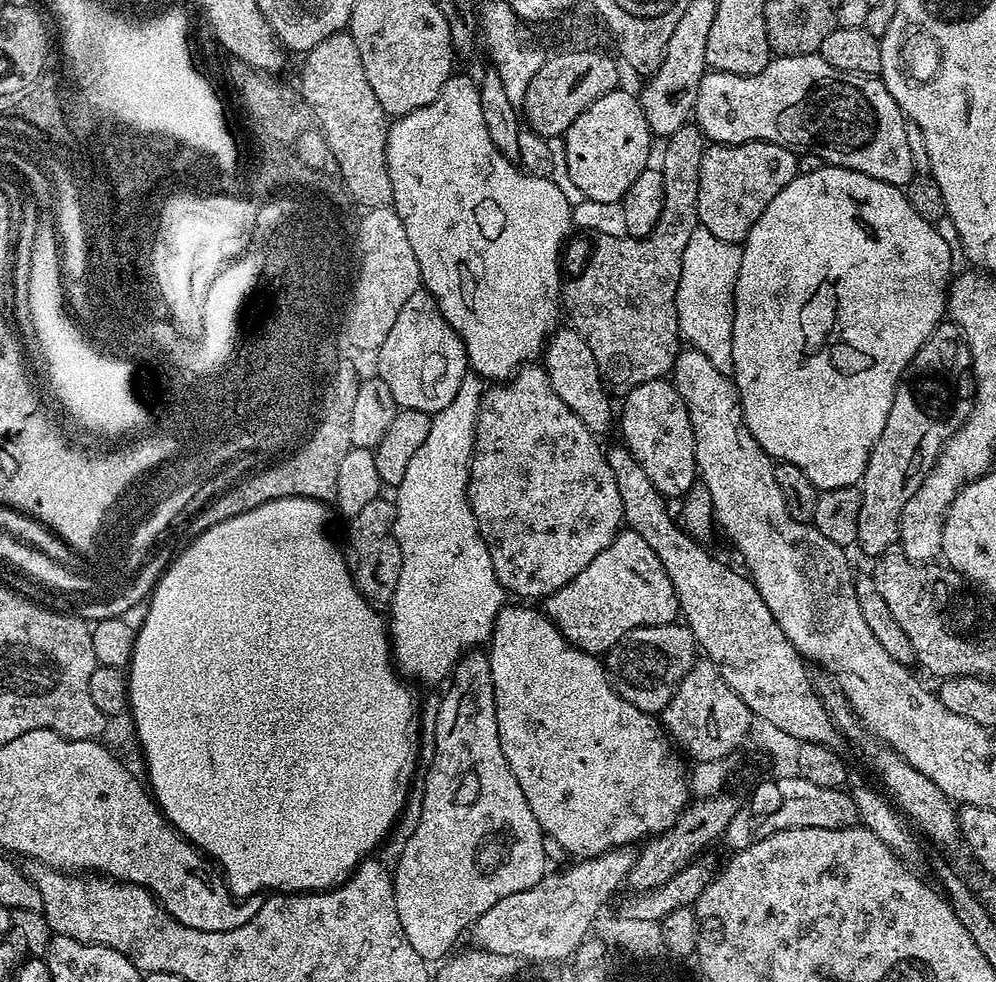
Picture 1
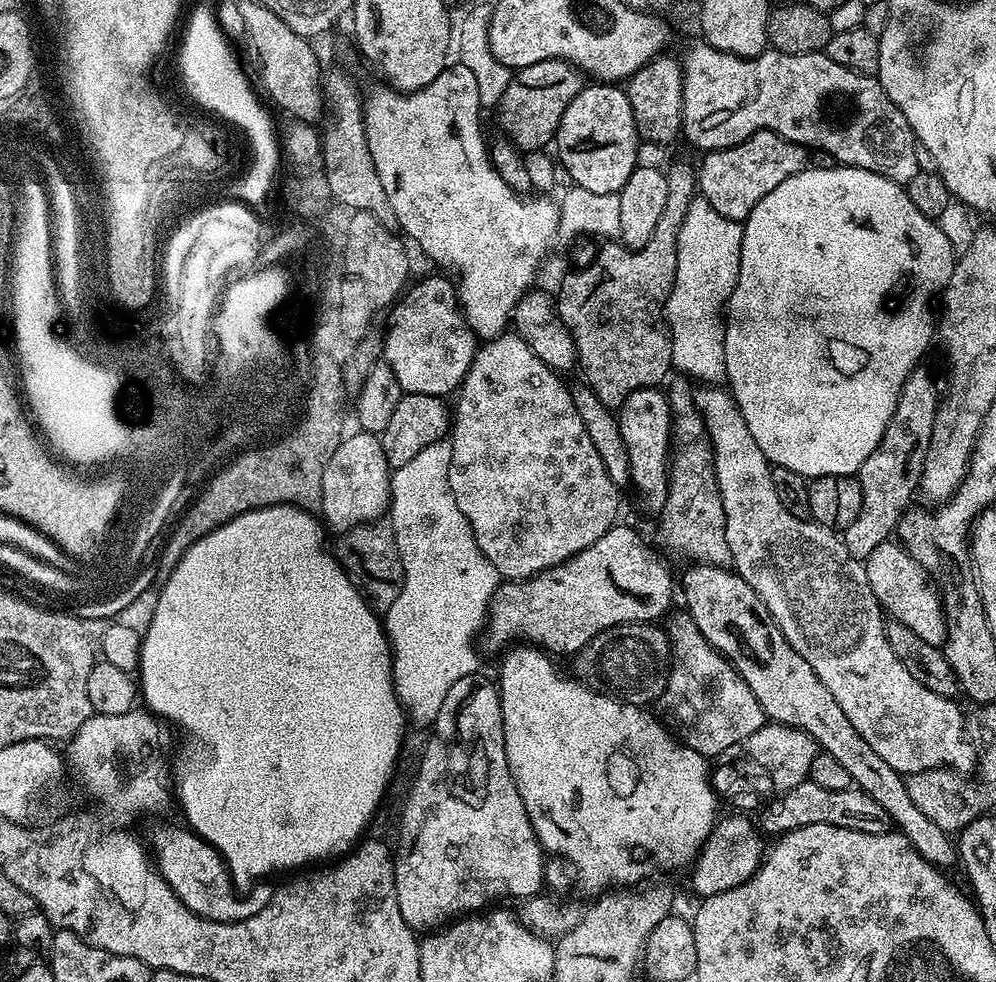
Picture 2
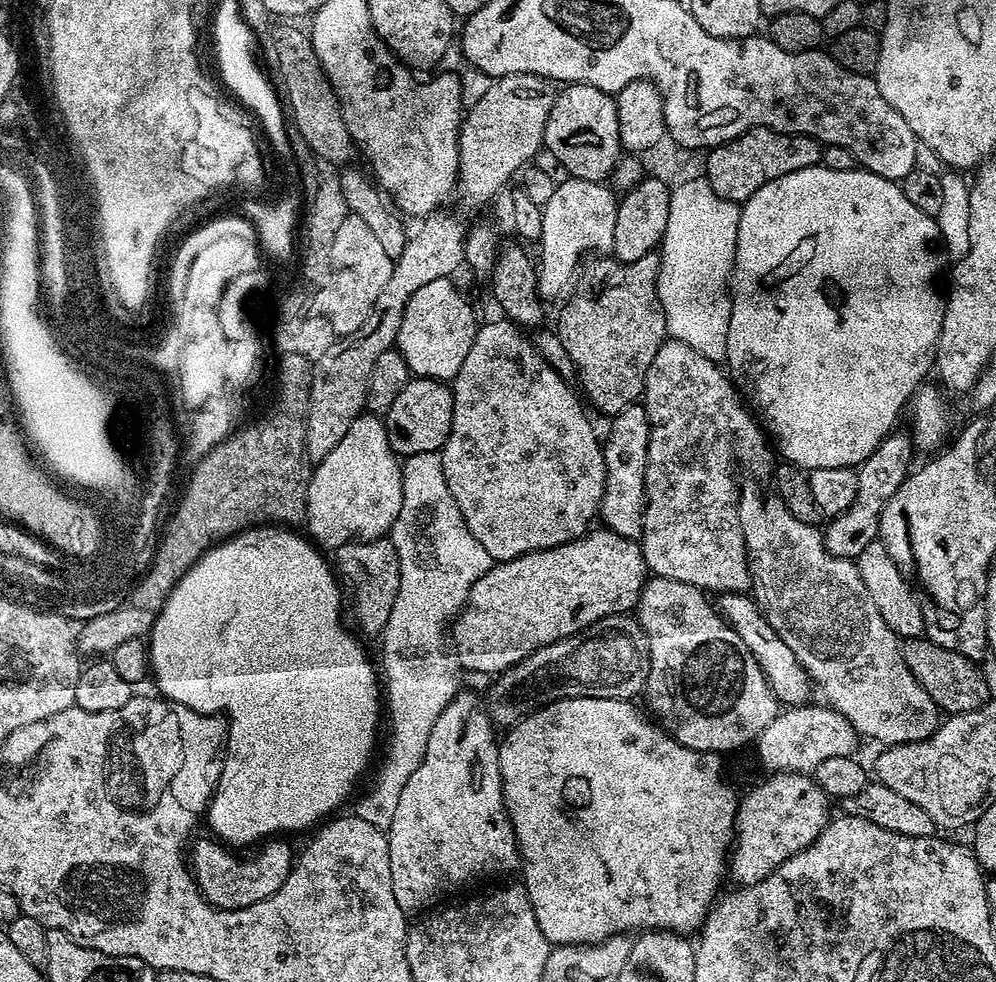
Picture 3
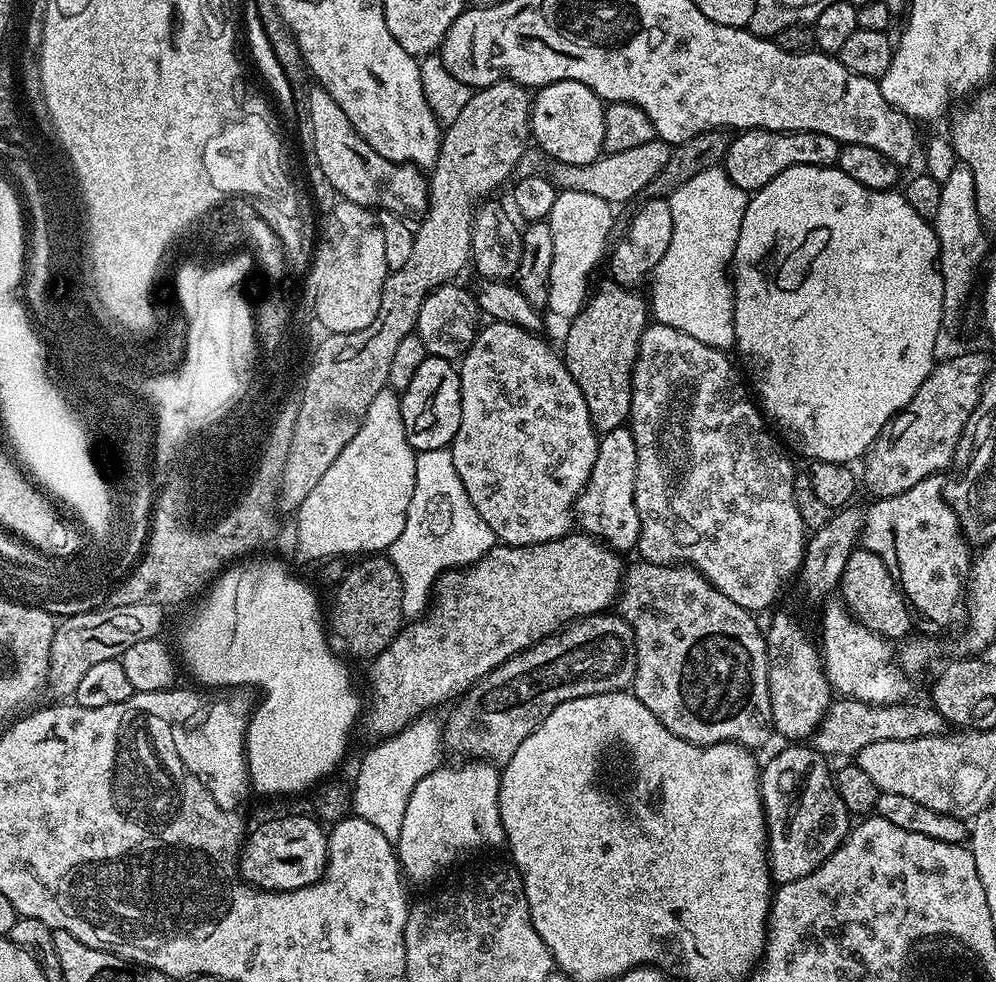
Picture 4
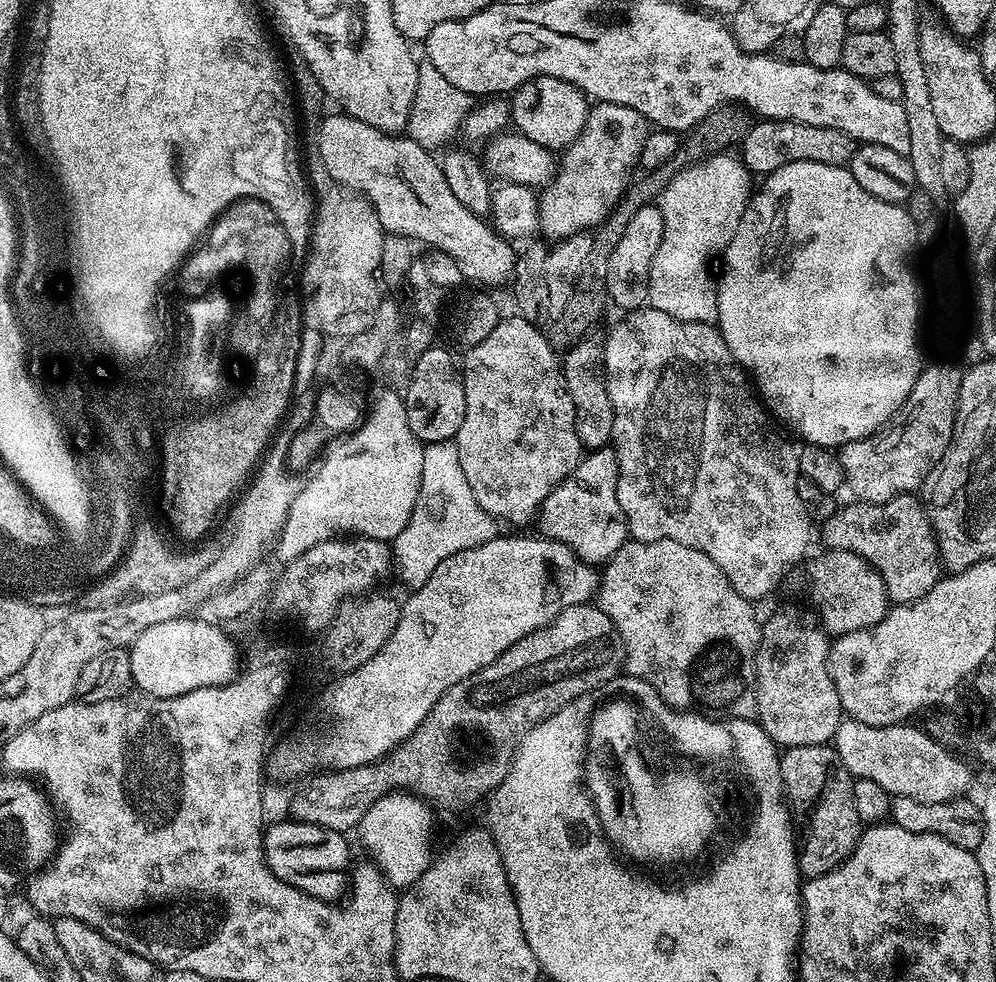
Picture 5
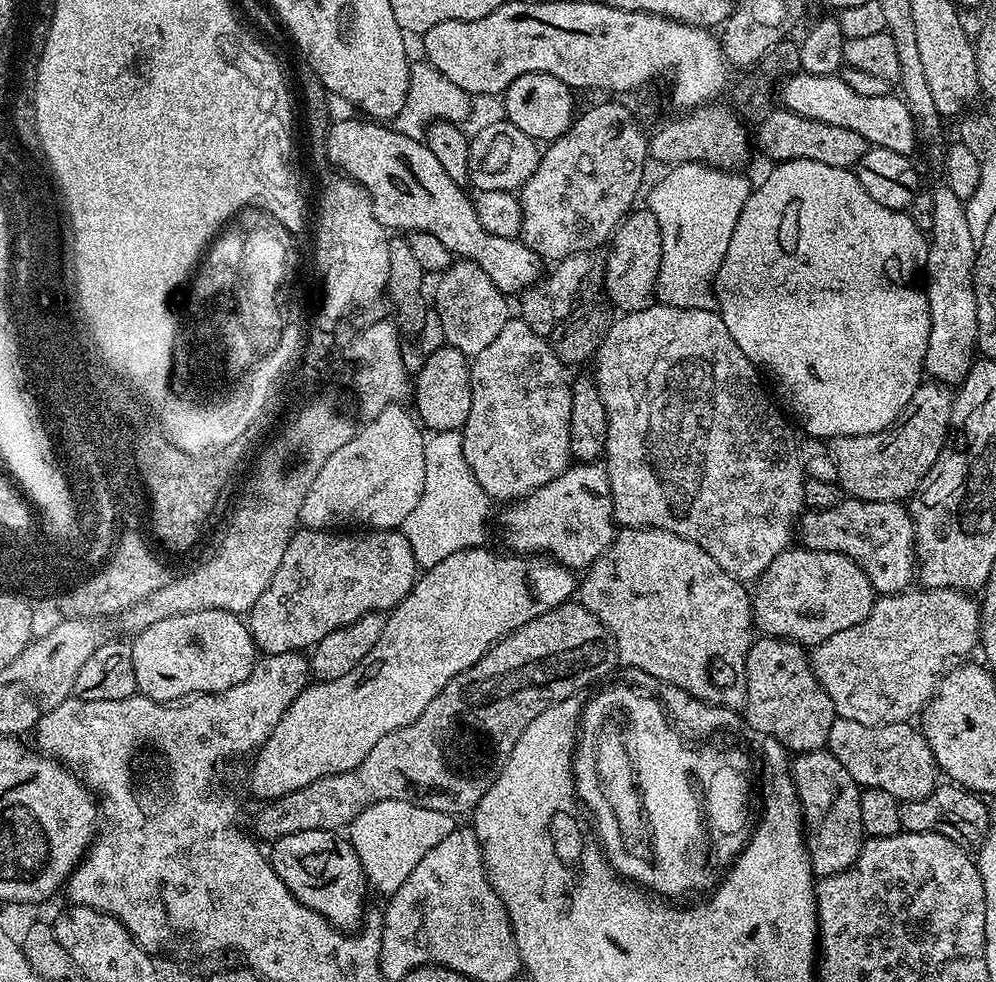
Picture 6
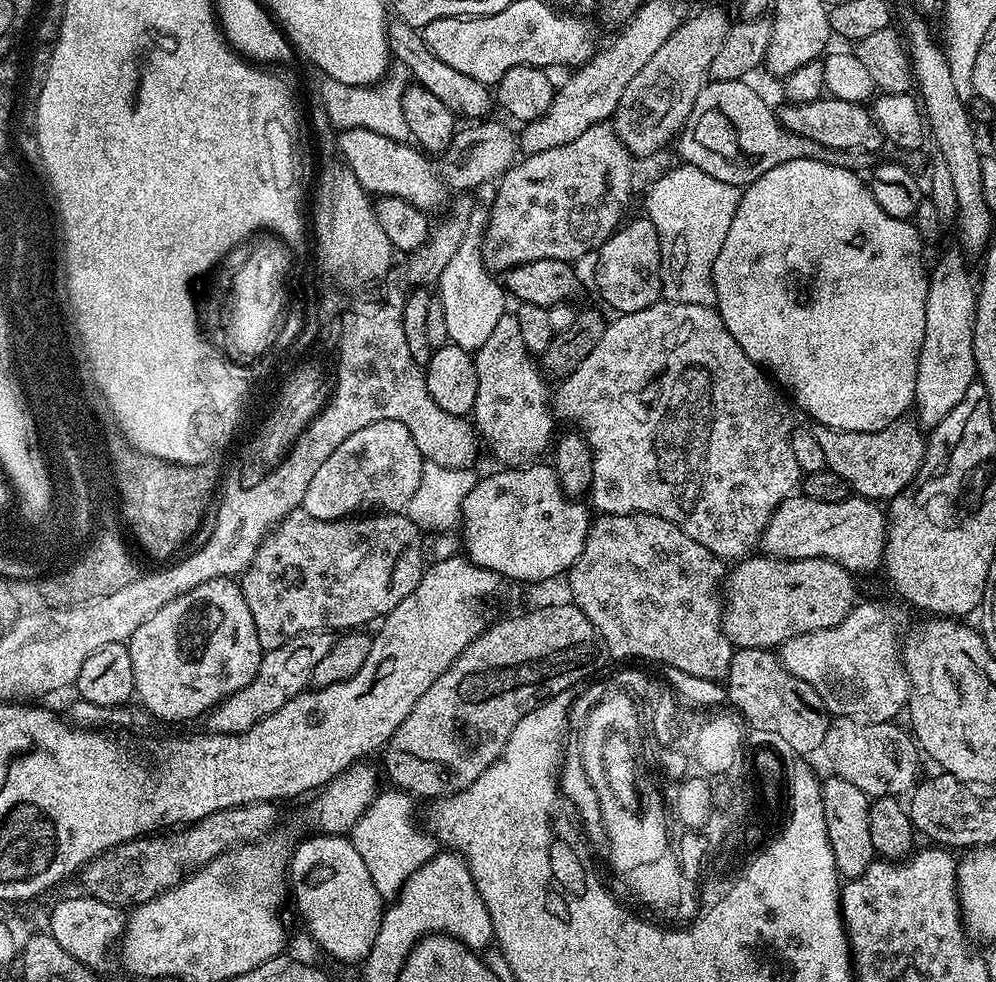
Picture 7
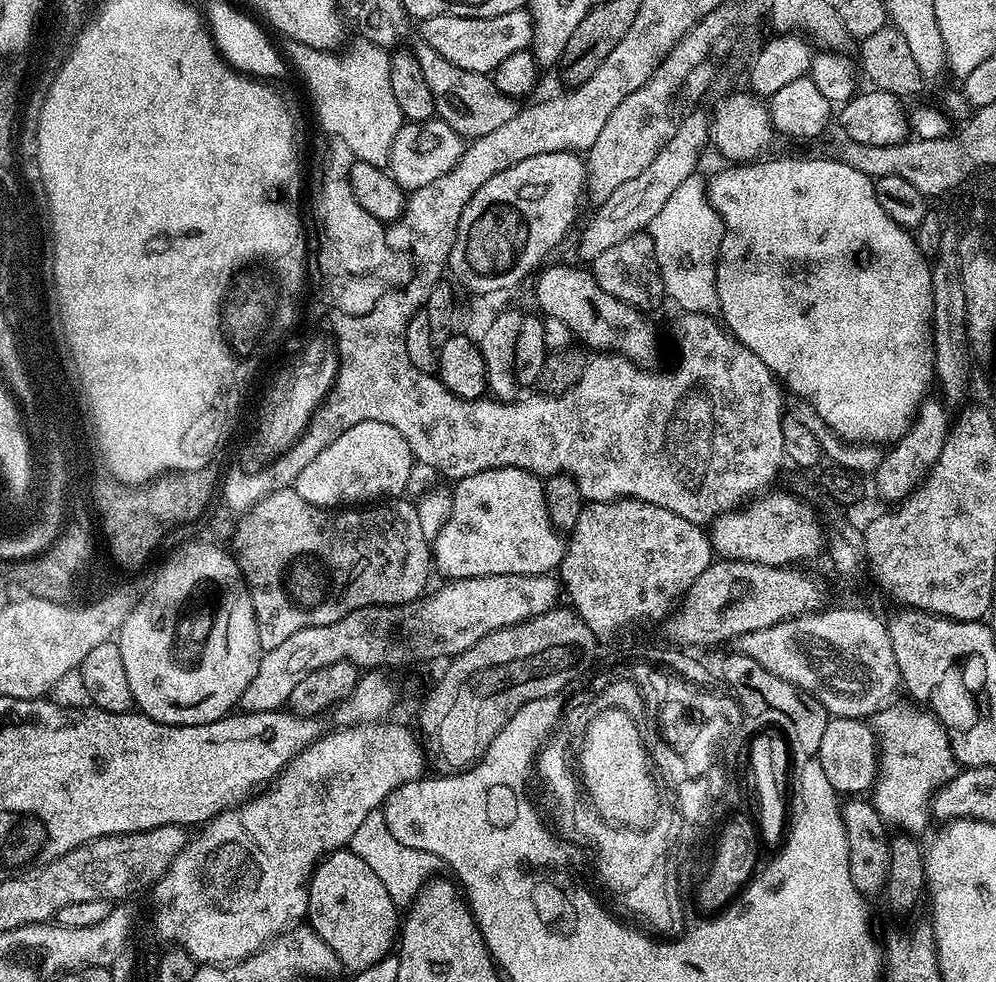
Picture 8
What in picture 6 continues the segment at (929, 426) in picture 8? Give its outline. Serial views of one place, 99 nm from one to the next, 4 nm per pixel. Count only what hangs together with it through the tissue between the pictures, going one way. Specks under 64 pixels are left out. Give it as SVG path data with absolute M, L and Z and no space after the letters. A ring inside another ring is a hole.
M940 182L937 188L933 187L931 193L934 222L928 240L928 252L922 261L922 287L930 310L930 334L926 342L924 371L933 381L945 386L959 386L972 368L978 352L976 288L972 284L972 267L976 264L978 244L970 236L965 201L961 196L954 194L946 182Z

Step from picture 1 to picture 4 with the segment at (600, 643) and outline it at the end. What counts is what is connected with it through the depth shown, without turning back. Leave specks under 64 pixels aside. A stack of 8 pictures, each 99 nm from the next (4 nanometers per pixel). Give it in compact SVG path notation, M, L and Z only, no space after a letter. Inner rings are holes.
M579 530L573 531L571 534L551 540L550 542L542 542L541 544L531 544L530 546L522 546L521 548L511 548L508 544L500 544L492 548L485 554L476 564L471 565L463 570L453 570L444 572L437 580L434 589L434 599L431 601L430 607L423 618L413 619L411 622L405 623L401 627L399 634L390 642L390 646L386 646L386 650L382 650L371 661L372 673L368 676L368 684L372 687L372 705L367 705L366 720L368 716L368 728L376 735L376 738L385 736L393 736L396 732L400 732L406 725L412 721L420 719L421 716L431 713L431 708L436 708L439 704L455 701L457 698L469 692L472 687L477 684L486 674L490 674L490 670L494 670L498 666L502 666L502 662L506 662L510 657L516 656L522 650L526 650L531 644L536 644L540 640L544 640L553 632L560 631L561 628L569 625L574 620L581 620L584 616L595 616L603 613L605 610L613 607L614 601L619 597L622 577L626 571L626 564L623 564L621 557L613 552L611 548L600 543L594 536L589 536Z

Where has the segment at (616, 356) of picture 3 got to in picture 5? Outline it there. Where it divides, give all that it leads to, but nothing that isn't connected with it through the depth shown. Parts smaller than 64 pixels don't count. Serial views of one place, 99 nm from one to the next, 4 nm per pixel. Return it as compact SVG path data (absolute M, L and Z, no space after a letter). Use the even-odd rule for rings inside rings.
M585 338L573 344L562 356L564 381L568 383L570 398L576 411L576 429L580 443L585 449L603 448L611 441L614 430L614 406L608 393L606 359L604 349L592 338Z

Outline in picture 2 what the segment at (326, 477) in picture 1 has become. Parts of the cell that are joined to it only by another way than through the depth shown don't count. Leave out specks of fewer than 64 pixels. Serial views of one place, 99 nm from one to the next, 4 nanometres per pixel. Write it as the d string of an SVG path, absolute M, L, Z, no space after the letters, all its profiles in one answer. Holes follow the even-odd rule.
M332 368L332 376L328 376L328 388L320 388L320 392L316 392L316 408L309 412L307 423L295 439L289 440L288 445L274 450L276 456L272 456L272 464L234 466L223 476L217 477L216 481L208 476L206 483L210 486L210 492L195 497L188 513L177 522L176 529L169 534L164 544L164 553L158 565L159 575L167 578L188 553L189 546L247 512L289 504L303 512L319 513L322 506L322 476L326 474L326 466L342 439L340 427L344 424L344 396L346 387L340 383L336 368Z

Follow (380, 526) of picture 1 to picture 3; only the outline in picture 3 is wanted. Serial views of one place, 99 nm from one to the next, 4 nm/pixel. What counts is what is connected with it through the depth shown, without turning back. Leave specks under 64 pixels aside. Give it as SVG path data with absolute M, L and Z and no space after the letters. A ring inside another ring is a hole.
M388 538L352 540L335 549L334 556L335 571L346 585L347 595L348 592L352 595L352 616L357 626L366 635L379 637L390 618L390 610L394 610L394 598L398 598L400 589L400 563L396 548Z

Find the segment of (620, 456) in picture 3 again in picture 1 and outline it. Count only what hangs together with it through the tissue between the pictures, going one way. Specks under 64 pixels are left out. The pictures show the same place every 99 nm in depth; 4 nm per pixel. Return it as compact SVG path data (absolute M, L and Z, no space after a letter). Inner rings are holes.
M661 378L642 382L642 386L634 386L634 390L627 392L623 400L624 409L621 412L619 409L618 412L618 432L620 428L621 434L624 435L622 437L624 447L630 450L630 454L634 454L638 466L642 466L642 470L646 470L650 482L654 482L654 486L663 496L666 498L687 496L688 491L698 480L696 443L694 442L694 430L690 426L690 414L671 379Z

